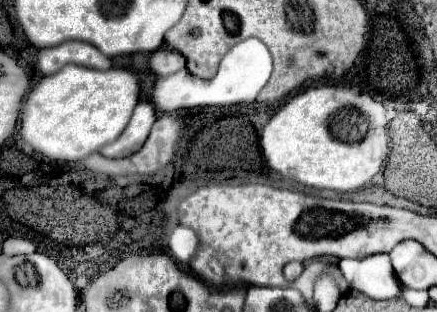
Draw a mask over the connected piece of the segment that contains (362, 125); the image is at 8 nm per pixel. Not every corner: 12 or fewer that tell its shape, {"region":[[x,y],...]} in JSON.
{"region":[[312,87],[266,123],[282,177],[356,191],[390,155],[386,109]]}

